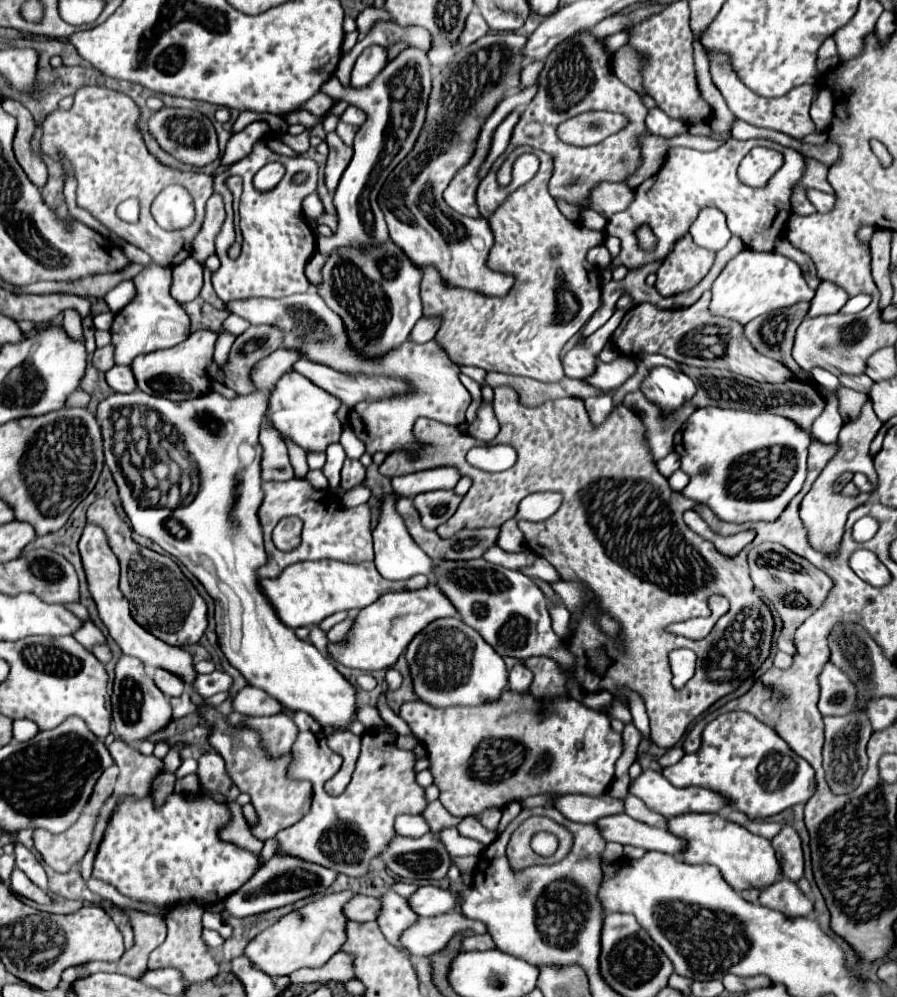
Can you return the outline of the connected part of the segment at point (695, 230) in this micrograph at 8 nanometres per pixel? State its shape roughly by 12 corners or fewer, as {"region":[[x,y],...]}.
{"region":[[714,208],[698,214],[690,234],[712,252],[732,236],[724,214]]}

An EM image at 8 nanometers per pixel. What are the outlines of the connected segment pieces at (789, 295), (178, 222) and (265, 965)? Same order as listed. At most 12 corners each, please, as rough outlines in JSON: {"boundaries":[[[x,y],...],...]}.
{"boundaries":[[[744,248],[714,280],[710,312],[746,324],[810,300],[794,260]],[[184,186],[164,188],[152,216],[166,230],[192,222],[192,196]],[[332,892],[250,940],[246,958],[272,978],[326,964],[346,940]]]}

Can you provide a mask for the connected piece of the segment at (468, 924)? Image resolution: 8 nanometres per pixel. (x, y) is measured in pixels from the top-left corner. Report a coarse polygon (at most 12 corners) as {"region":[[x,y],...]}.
{"region":[[458,912],[418,918],[400,936],[412,956],[430,956],[460,930],[484,934]]}

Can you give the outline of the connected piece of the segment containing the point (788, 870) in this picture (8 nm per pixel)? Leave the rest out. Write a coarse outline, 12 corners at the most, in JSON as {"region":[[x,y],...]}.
{"region":[[792,826],[772,838],[784,876],[794,882],[804,874],[804,854]]}

